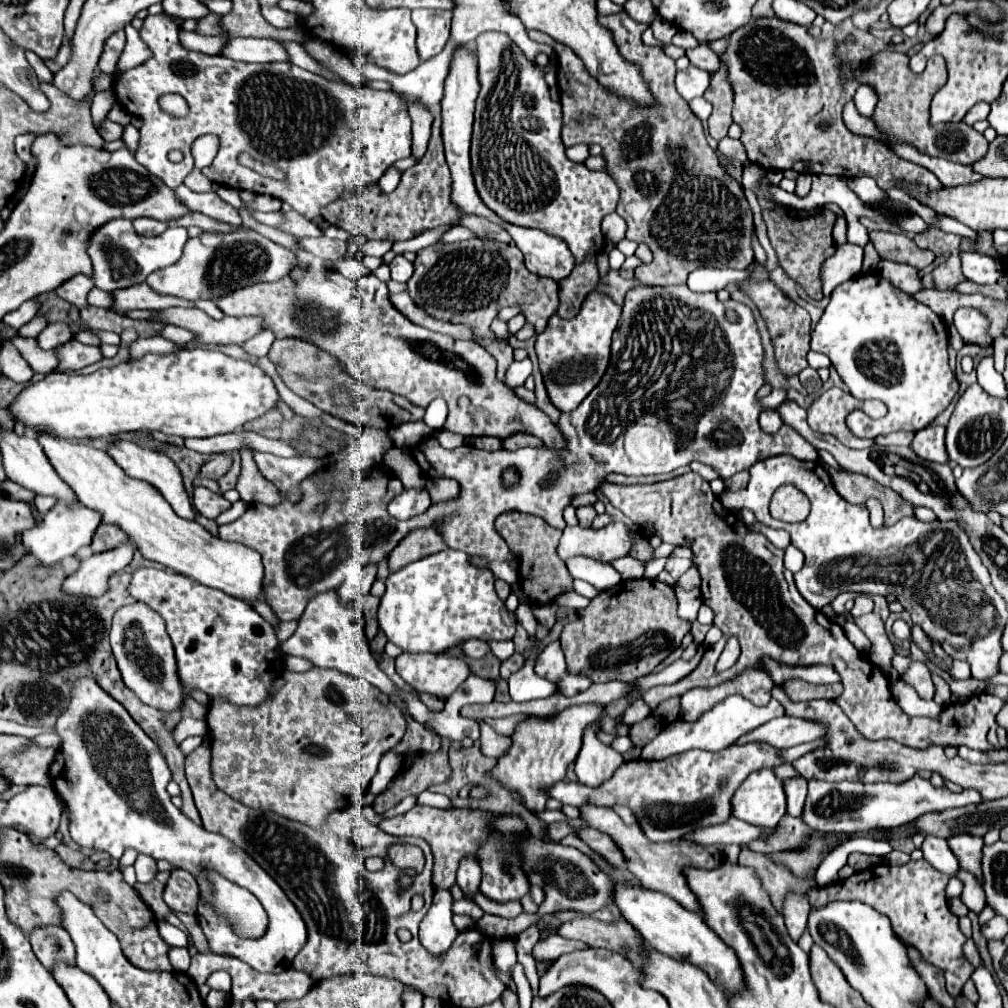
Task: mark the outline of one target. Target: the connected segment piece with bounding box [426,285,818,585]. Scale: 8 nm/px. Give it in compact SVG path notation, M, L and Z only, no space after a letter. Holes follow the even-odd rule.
M686 285L676 287L636 287L628 291L620 327L612 335L612 363L598 383L596 391L580 403L576 411L562 413L556 421L558 431L564 437L564 447L522 447L518 451L498 449L486 451L472 445L462 445L452 451L438 445L434 437L426 439L426 457L434 461L434 469L440 477L458 477L462 487L456 499L430 505L430 527L438 531L444 543L452 549L462 549L472 555L478 555L488 561L494 577L504 579L508 585L518 581L516 571L512 569L510 549L494 529L494 519L504 511L540 515L552 527L564 529L566 521L562 511L572 505L572 499L582 493L592 493L600 487L608 473L624 475L656 475L670 473L690 461L700 461L712 465L722 479L732 477L742 469L750 469L754 463L774 457L774 455L792 455L796 459L818 459L814 447L806 439L800 439L796 431L784 427L776 435L762 433L758 417L764 411L764 401L756 397L758 389L766 383L762 377L762 345L760 335L752 317L752 311L736 301L720 303L716 293L694 293ZM726 309L732 309L738 319L728 321ZM706 357L722 357L722 367L710 371ZM506 467L518 467L520 485L516 489L504 489L500 485L500 473Z

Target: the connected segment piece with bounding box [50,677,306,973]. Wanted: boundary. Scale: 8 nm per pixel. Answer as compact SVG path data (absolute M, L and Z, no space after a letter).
M84 677L76 681L76 687L72 689L72 701L70 707L60 715L60 721L56 723L56 733L62 737L62 749L58 751L52 767L50 777L52 785L64 799L64 803L70 807L70 835L72 839L90 849L100 849L110 853L114 859L120 859L128 847L136 849L142 855L150 855L154 859L166 859L174 867L182 867L194 877L200 875L200 869L210 869L226 877L228 881L248 889L266 909L268 913L268 929L262 937L246 939L236 935L234 927L220 915L212 903L206 899L198 901L196 919L208 939L208 945L214 953L230 953L238 957L240 961L248 963L252 969L260 973L280 973L286 971L292 965L294 955L300 951L306 939L306 927L300 919L300 913L290 903L290 899L280 891L278 883L240 847L236 847L232 841L224 839L222 835L206 831L202 825L196 825L192 819L188 819L180 809L176 809L170 801L170 795L166 791L166 785L170 783L170 771L164 761L164 755L160 747L134 723L134 719L128 715L128 711L112 699L108 693L104 693L92 677Z

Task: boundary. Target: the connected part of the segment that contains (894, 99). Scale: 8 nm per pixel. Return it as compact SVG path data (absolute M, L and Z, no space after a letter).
M882 51L866 59L866 65L854 71L854 79L858 83L868 85L876 91L878 103L872 115L872 121L892 143L912 145L920 153L930 157L942 157L960 165L972 165L988 153L988 141L982 133L974 131L966 123L938 123L936 127L928 127L928 107L930 99L936 93L936 85L944 85L946 71L944 61L940 57L932 57L924 73L916 75L908 67L908 59L904 53Z

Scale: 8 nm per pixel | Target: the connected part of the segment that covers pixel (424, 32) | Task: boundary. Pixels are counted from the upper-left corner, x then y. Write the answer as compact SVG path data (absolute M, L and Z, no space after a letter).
M414 9L412 11L412 23L418 29L418 55L420 59L432 59L442 49L444 43L450 37L450 11L438 11L438 9Z

